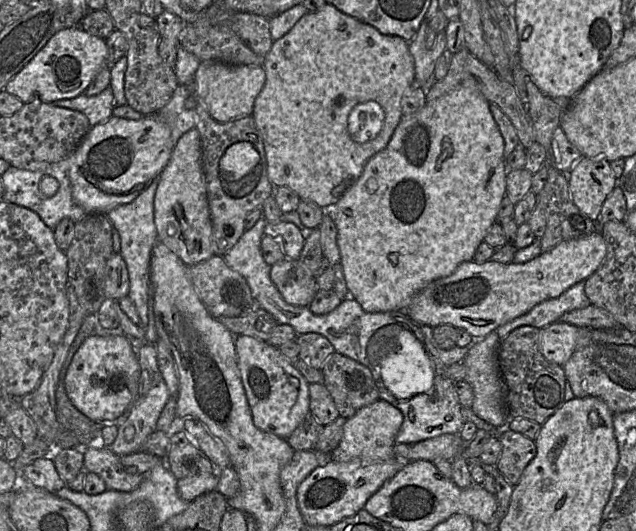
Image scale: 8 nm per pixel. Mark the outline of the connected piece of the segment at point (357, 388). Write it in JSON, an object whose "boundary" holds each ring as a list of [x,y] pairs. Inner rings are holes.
{"boundary":[[[334,352],[322,368],[323,385],[330,393],[339,416],[345,419],[353,417],[358,410],[379,400],[379,393],[370,369],[363,364]]]}

